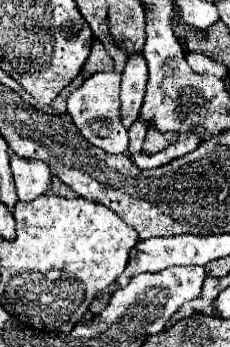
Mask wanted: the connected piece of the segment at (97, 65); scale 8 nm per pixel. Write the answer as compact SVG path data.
M94 39L94 43L92 43L92 51L90 51L90 57L86 59L86 63L84 63L84 67L82 67L82 71L76 75L76 79L58 95L58 99L54 101L54 107L58 107L58 105L62 105L64 101L66 101L66 97L72 93L72 91L76 91L90 75L94 75L94 73L98 73L98 71L110 71L114 67L114 63L112 63L112 57L108 55L108 51L104 49L104 45L100 43L100 39Z

